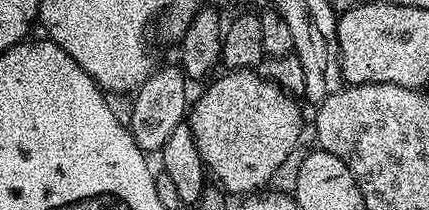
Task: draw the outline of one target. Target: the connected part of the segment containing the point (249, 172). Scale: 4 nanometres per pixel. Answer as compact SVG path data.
M226 70L223 71L223 76L215 82L211 88L206 88L202 92L202 97L198 101L193 101L192 107L188 112L188 123L192 134L196 138L196 146L200 150L200 158L202 163L205 164L207 173L211 177L216 179L217 187L221 188L223 192L227 194L233 194L233 192L246 192L242 194L254 194L259 190L265 189L267 185L273 181L276 170L280 170L280 162L284 162L284 158L288 158L288 154L292 154L299 147L298 139L302 136L302 108L297 99L291 96L285 88L282 88L278 84L268 82L264 77L259 76L257 71L254 70Z

